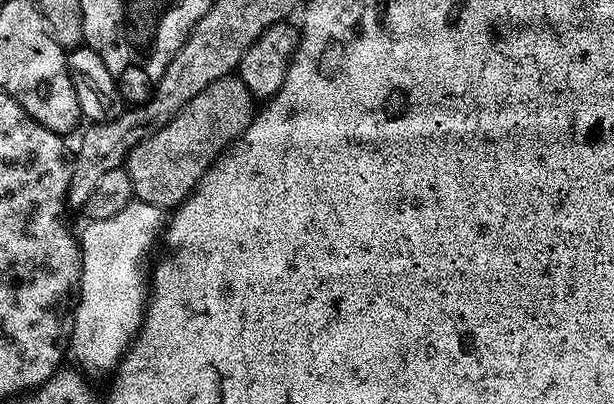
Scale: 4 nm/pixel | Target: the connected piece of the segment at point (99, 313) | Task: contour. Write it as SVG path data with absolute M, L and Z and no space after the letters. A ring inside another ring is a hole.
M133 200L126 204L126 208L122 208L122 212L114 212L114 216L106 216L106 220L91 220L87 223L88 227L84 231L79 231L78 241L80 244L80 285L78 287L78 297L74 302L74 313L72 315L72 333L70 335L70 350L77 354L78 357L84 358L84 362L88 366L109 366L115 367L120 359L124 356L124 351L128 349L131 341L136 336L137 330L140 328L141 322L144 320L144 308L146 305L146 274L140 271L140 264L144 260L144 256L148 252L152 241L157 241L158 233L162 228L162 218L160 222L161 207L154 204L146 204L139 200Z

